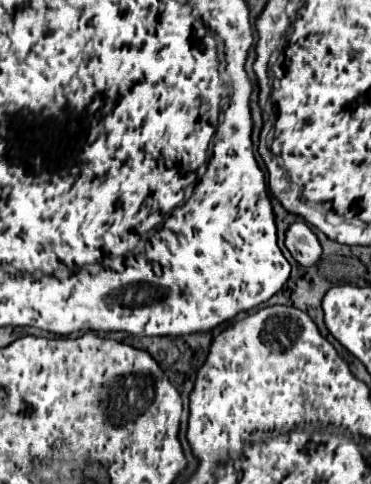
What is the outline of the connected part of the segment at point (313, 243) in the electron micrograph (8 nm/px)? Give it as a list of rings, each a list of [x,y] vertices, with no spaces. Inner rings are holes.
[[[296,222],[286,230],[284,246],[300,266],[314,266],[322,254],[316,234],[304,222]]]

